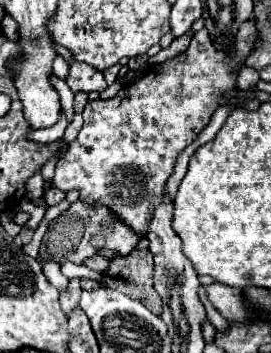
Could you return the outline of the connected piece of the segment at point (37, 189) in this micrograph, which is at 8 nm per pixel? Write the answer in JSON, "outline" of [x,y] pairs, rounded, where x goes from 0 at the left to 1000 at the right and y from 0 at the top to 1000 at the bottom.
{"outline":[[[129,490],[107,513],[100,513],[100,524],[92,524],[92,558],[100,564],[151,564],[159,558],[159,501],[151,501],[151,490]]]}

